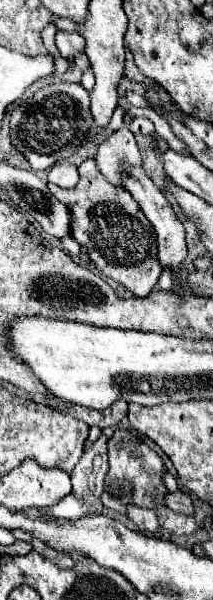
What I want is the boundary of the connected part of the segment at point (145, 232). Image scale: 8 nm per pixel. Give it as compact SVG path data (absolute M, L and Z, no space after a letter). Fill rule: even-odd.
M87 159L79 165L79 183L73 189L61 189L57 185L49 185L49 191L61 199L63 203L69 205L71 215L73 215L73 239L87 249L91 261L97 265L97 269L105 275L121 283L127 291L131 291L133 297L147 297L153 287L159 281L161 275L161 265L157 261L157 239L153 225L145 219L145 213L141 207L135 203L135 199L129 195L129 191L121 187L113 187L101 171L95 167L93 159Z

